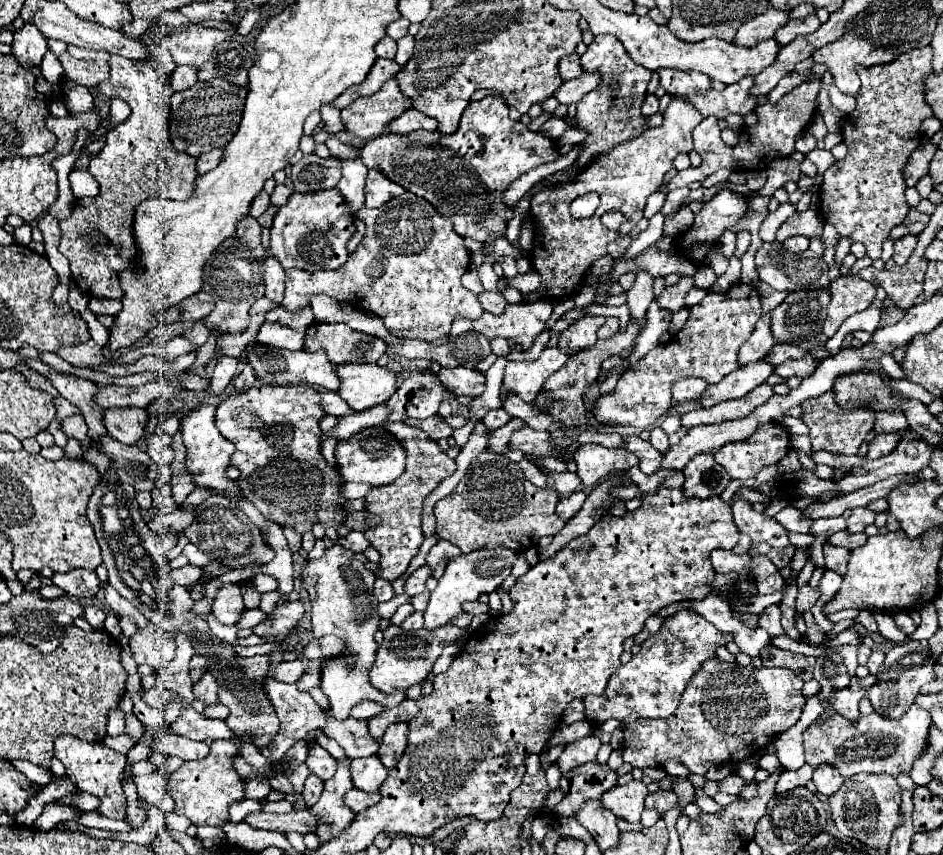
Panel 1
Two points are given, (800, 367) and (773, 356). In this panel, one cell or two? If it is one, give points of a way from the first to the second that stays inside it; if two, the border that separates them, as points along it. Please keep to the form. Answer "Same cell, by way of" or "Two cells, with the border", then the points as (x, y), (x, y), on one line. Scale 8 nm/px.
Two cells, with the border (774, 367), (781, 365), (783, 362), (785, 362), (785, 360), (804, 358), (805, 356), (809, 355)

